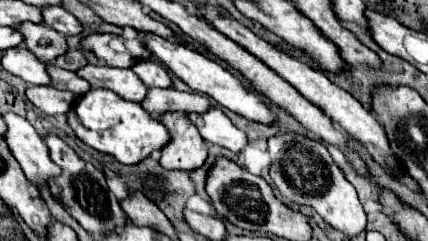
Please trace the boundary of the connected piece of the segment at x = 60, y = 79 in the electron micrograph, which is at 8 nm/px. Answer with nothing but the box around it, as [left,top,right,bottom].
[48,65,92,97]

